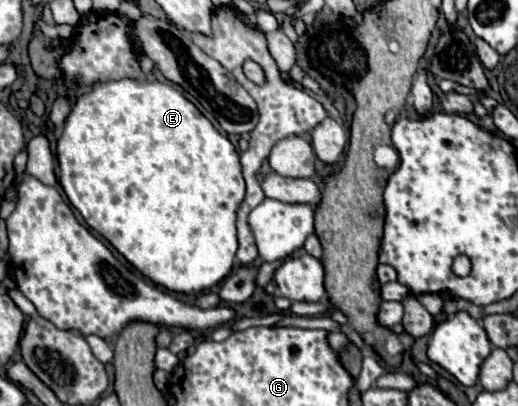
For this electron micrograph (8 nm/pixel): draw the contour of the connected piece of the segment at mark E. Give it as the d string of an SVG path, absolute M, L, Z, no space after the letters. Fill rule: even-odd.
M128 78L94 86L90 92L82 94L76 100L70 116L66 118L62 136L58 140L58 164L60 164L59 183L62 184L70 204L82 214L82 218L86 220L90 228L94 228L100 236L104 236L134 268L138 268L154 284L164 286L166 290L172 290L172 292L198 294L220 284L232 272L232 266L236 260L236 248L238 248L236 212L246 194L246 184L244 184L244 176L240 168L240 154L234 148L234 144L224 134L220 134L212 126L212 122L176 88L168 84L160 84L156 80L148 82L148 80L128 80Z

